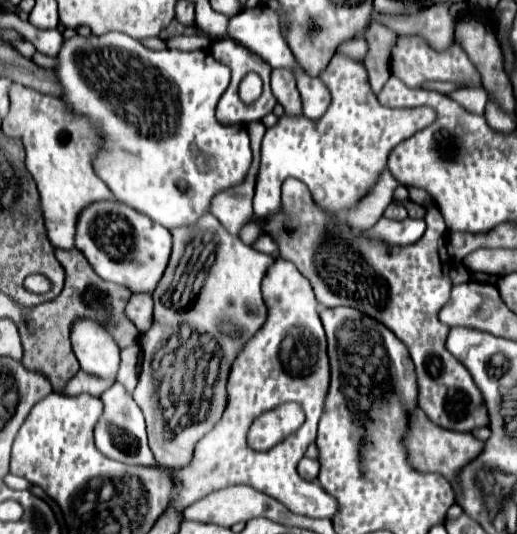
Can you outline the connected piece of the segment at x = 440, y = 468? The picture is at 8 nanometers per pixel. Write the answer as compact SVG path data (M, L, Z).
M415 409L415 415L411 415L411 423L407 423L405 447L407 447L407 461L411 463L411 467L415 467L415 471L439 473L453 483L457 471L479 455L479 451L483 449L483 441L477 441L471 433L455 433L443 429L431 423L421 409Z

